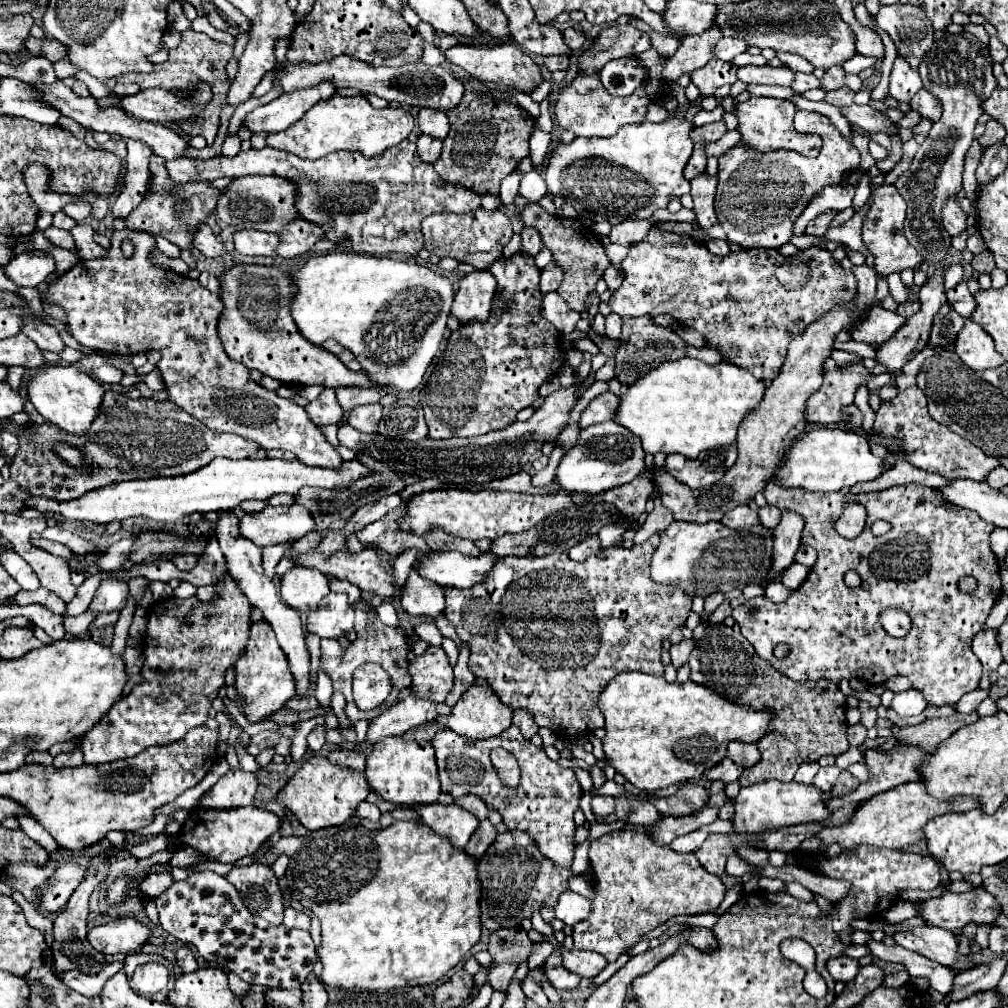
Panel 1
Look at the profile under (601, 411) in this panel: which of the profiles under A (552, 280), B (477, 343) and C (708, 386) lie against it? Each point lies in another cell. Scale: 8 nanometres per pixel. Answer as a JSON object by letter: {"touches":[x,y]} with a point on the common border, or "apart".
{"A":"apart","B":"apart","C":{"touches":[616,407]}}

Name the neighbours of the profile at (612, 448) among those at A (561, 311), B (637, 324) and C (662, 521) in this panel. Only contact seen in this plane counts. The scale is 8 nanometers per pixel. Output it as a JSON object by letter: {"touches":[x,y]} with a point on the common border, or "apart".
{"A":"apart","B":"apart","C":"apart"}

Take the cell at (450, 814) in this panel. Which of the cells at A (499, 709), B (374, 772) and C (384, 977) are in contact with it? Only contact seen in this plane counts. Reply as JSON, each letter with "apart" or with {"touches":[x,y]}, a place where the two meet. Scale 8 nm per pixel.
{"A":"apart","B":{"touches":[428,803]},"C":{"touches":[440,836]}}

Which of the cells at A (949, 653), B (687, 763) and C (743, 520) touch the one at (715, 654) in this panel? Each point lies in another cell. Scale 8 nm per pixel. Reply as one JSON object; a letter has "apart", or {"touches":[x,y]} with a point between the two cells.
{"A":{"touches":[778,670]},"B":{"touches":[736,703]},"C":"apart"}

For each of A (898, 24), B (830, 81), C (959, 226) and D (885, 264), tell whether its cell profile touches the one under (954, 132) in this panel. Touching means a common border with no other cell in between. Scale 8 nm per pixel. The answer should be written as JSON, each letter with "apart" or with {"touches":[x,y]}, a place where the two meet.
{"A":{"touches":[925,54]},"B":"apart","C":{"touches":[941,217]},"D":{"touches":[903,225]}}

